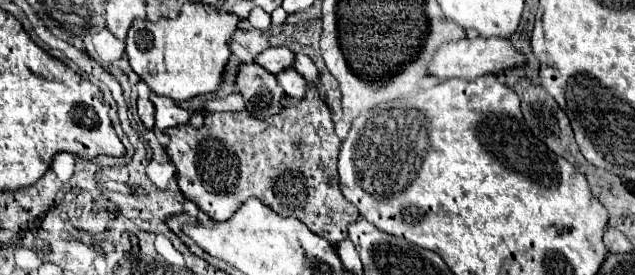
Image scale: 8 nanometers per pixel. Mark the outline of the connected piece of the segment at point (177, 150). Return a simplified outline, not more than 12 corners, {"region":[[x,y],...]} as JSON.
{"region":[[317,90],[167,130],[187,200],[251,196],[333,246],[359,210]]}

